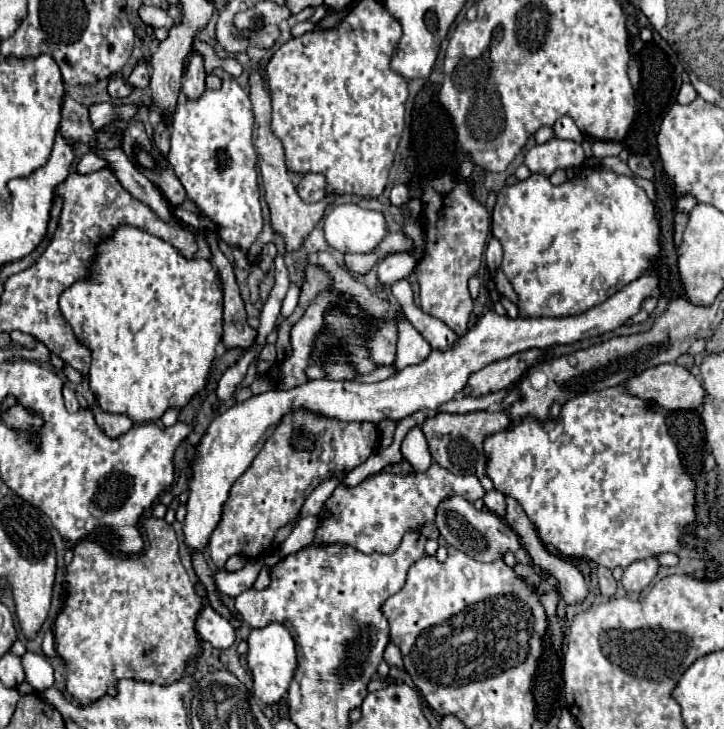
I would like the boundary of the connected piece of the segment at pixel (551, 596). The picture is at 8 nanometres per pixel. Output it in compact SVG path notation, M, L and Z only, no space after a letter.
M543 591L541 595L541 605L545 607L545 613L551 617L551 615L555 615L557 613L557 593L555 591Z

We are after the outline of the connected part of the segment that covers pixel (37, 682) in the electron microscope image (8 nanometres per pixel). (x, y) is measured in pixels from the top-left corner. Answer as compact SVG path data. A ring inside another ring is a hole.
M27 651L21 657L21 661L23 661L25 675L27 675L27 683L35 691L43 693L53 685L53 667L51 667L51 663L49 663L49 659L45 655L37 655L37 653Z

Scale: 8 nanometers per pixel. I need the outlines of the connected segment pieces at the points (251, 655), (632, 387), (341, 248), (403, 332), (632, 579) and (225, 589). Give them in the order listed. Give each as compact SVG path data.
M269 623L261 629L251 629L249 637L249 653L247 653L247 665L253 673L253 693L263 703L277 703L285 693L293 679L293 671L297 667L297 653L295 653L295 641L289 633L289 629L281 623Z
M675 363L649 367L629 377L623 387L629 395L655 401L669 411L697 409L703 403L701 381Z
M355 203L335 205L325 217L325 239L339 253L369 253L385 235L383 213L361 209Z
M397 307L395 313L399 313L399 317L403 317L403 321L399 321L399 353L397 353L397 359L395 359L395 367L401 371L409 365L423 363L429 357L431 347L415 331L415 327L405 319L401 307Z
M647 557L643 561L637 561L635 565L629 565L623 571L623 579L621 579L625 591L629 591L629 593L631 591L635 591L635 593L643 591L657 575L657 569L659 569L657 557Z
M249 561L243 569L239 571L227 571L227 569L217 569L213 573L215 579L215 589L217 593L223 593L227 597L237 597L243 591L251 589L259 571L263 567L263 561Z

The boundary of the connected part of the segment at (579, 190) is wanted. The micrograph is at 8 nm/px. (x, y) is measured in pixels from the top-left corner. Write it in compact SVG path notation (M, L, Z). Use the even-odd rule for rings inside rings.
M583 167L573 179L561 183L561 185L551 185L549 179L545 175L539 173L531 173L525 181L517 181L513 185L503 187L497 193L497 203L493 207L493 237L497 237L503 245L503 263L501 269L507 275L509 283L513 285L515 293L519 295L519 317L567 317L567 315L577 315L583 313L599 303L603 303L607 297L611 297L613 293L621 291L623 287L627 287L629 283L637 281L639 277L651 273L661 277L661 265L659 265L659 257L661 257L661 223L657 219L655 213L655 205L649 201L647 193L633 181L633 177L627 175L619 175L615 171L607 171L607 169L595 169L595 167Z

